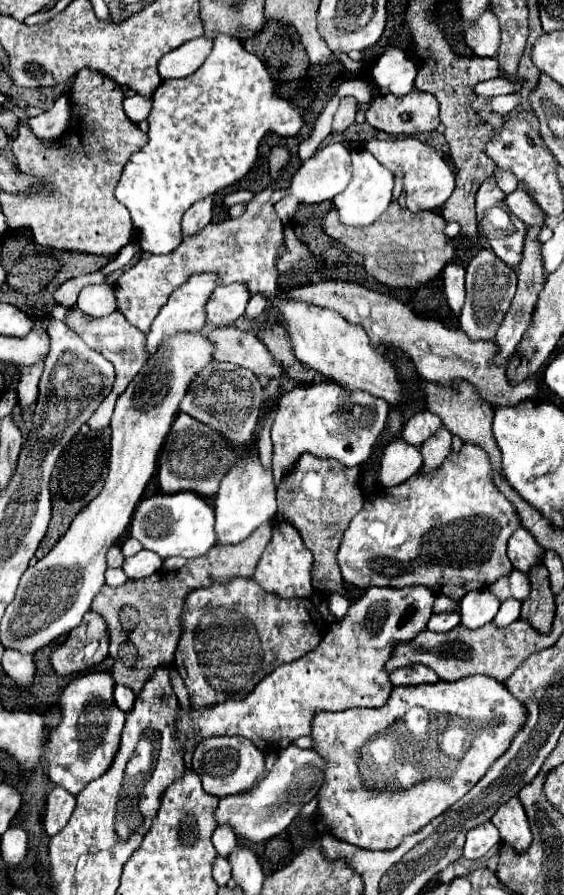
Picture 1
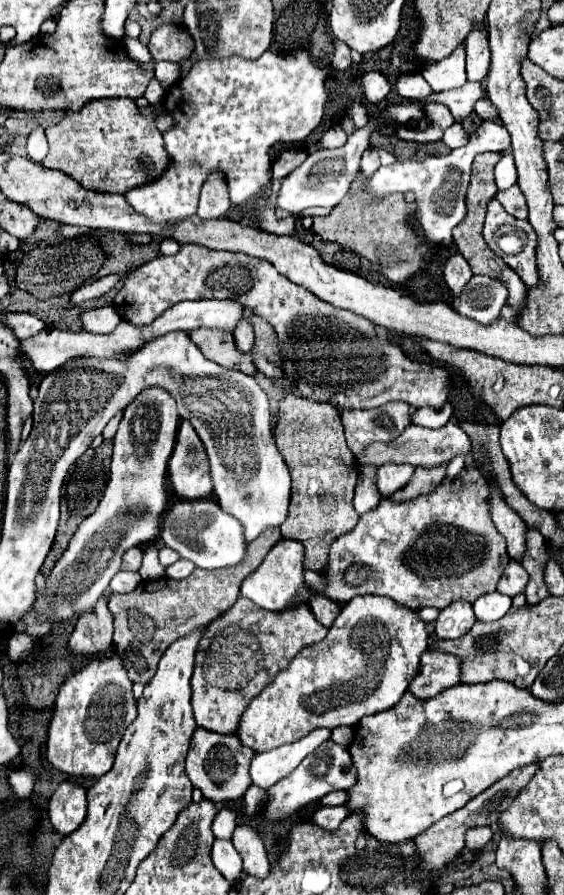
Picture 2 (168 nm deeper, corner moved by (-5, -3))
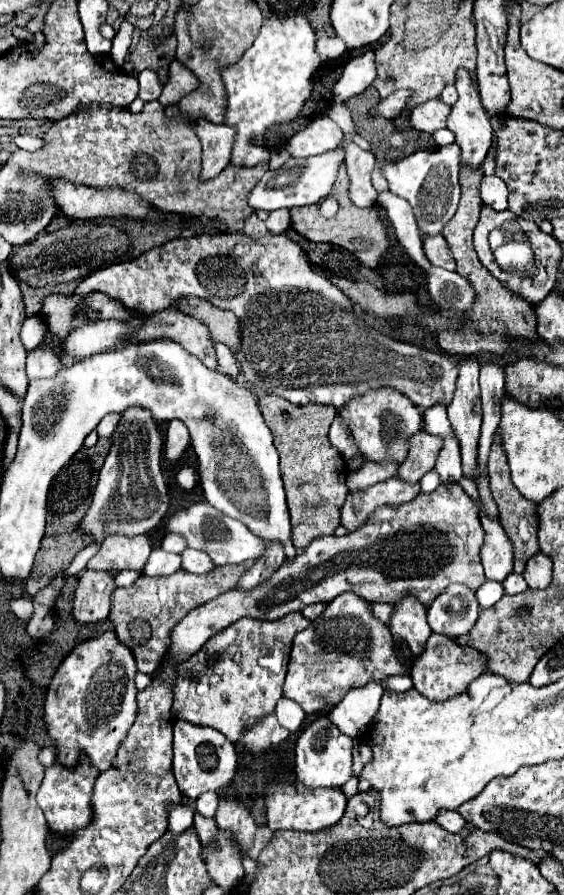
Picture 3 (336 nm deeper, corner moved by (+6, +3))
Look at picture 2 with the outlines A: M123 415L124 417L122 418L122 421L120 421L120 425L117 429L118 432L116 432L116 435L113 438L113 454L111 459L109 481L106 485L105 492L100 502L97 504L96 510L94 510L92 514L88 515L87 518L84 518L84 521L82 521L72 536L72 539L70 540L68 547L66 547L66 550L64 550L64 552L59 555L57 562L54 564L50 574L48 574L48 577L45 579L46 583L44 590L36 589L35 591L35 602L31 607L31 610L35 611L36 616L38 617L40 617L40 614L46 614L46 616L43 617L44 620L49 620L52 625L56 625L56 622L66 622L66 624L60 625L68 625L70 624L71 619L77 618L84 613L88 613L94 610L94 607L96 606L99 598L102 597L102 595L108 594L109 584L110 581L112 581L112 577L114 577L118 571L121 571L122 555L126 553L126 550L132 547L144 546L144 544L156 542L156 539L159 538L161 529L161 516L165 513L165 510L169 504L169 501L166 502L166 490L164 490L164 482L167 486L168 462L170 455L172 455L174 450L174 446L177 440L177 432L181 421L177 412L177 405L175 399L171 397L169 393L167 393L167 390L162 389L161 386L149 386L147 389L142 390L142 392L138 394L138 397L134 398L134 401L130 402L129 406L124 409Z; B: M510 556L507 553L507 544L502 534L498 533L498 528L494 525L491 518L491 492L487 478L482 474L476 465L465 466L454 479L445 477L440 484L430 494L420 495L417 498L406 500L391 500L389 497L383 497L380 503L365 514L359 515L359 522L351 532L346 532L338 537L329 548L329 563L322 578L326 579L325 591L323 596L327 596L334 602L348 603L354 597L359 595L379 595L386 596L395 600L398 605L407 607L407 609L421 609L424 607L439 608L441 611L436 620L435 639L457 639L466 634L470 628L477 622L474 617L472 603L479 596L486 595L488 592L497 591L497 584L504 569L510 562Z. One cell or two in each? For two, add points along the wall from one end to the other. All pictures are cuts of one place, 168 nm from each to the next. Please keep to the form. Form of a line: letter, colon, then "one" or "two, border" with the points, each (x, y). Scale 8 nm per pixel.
A: one
B: two, border (471, 603), (463, 600), (454, 601), (440, 610)

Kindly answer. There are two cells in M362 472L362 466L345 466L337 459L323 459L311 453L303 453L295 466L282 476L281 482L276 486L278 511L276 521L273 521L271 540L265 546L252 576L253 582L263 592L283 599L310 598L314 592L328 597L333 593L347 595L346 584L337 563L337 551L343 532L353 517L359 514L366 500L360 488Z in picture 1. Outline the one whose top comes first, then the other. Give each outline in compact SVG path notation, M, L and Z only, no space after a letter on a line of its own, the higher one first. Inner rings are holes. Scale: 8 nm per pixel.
M303 453L276 486L276 521L289 523L297 529L313 557L310 578L314 592L328 597L333 593L347 595L337 563L337 551L343 532L353 517L359 514L366 500L360 488L362 472L362 466L345 466L337 459Z
M273 521L271 540L259 558L252 578L266 594L278 595L283 599L310 598L314 593L310 578L312 566L311 551L303 543L297 529L289 523Z

